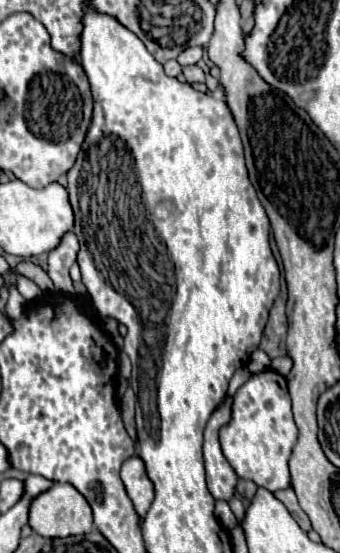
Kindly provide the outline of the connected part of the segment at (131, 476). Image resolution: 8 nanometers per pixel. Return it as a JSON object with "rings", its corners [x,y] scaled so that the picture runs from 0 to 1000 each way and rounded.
{"rings":[[[385,826],[356,844],[356,870],[409,935],[421,935],[450,906],[450,873],[426,855],[426,841],[409,826]]]}

